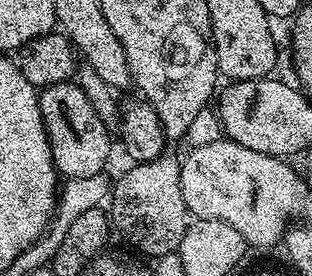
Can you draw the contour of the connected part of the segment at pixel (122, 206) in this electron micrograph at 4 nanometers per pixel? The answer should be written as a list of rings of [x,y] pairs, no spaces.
[[[167,145],[156,160],[131,165],[111,187],[108,200],[111,223],[146,258],[159,258],[176,252],[188,225],[182,160],[174,146]]]

